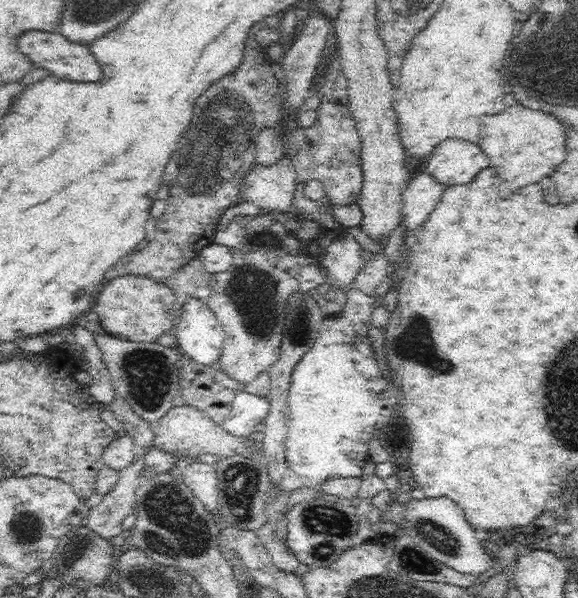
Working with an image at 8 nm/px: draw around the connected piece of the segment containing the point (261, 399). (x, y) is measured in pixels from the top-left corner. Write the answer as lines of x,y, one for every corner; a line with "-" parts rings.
245,390
235,391
232,407
222,427
231,434
247,436
261,428
270,411
270,397

